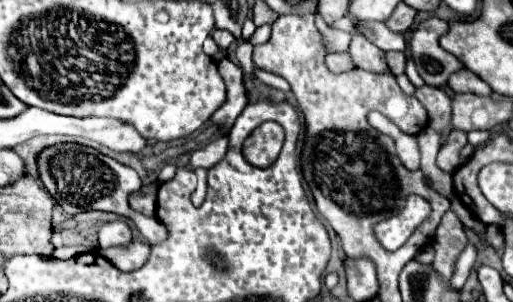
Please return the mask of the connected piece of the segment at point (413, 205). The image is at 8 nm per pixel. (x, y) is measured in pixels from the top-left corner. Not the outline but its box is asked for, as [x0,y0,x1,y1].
[373,195,431,251]

